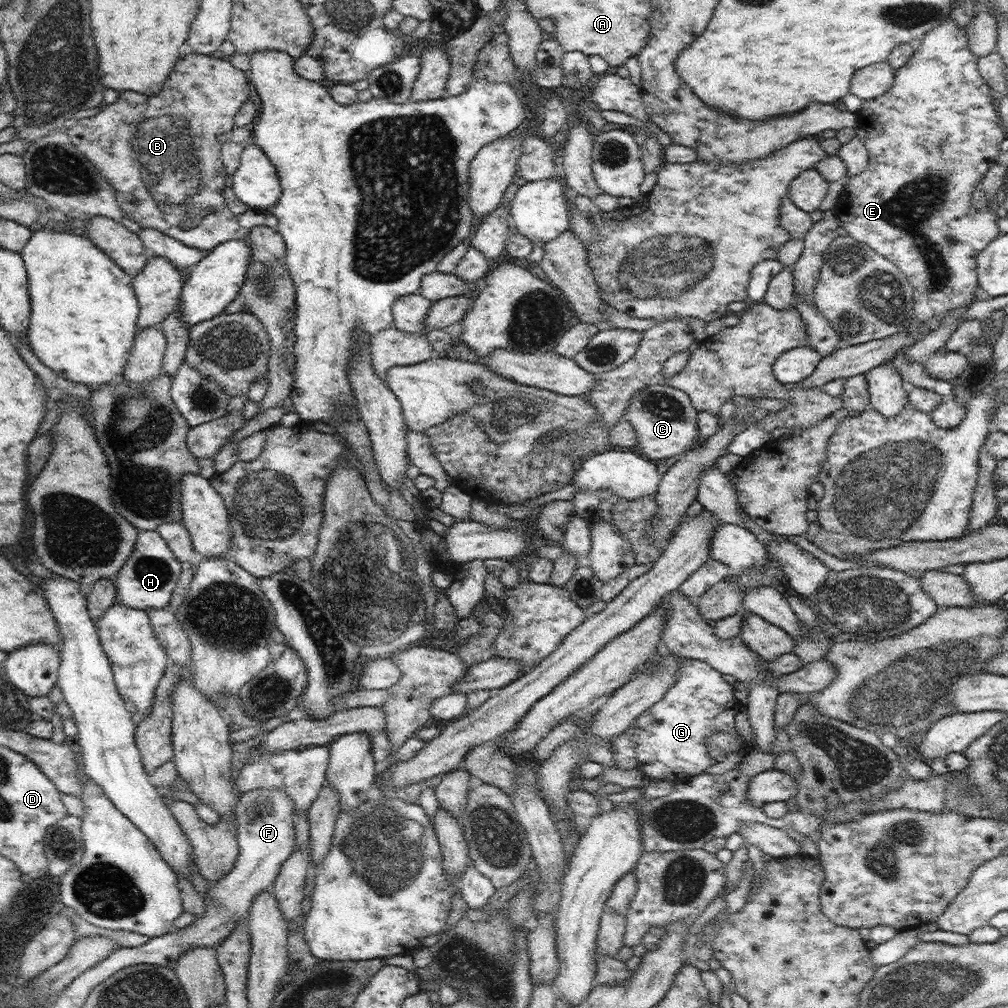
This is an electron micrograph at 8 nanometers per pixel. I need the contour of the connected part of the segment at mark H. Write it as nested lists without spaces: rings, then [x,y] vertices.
[[[138,529],[134,550],[114,578],[117,602],[146,612],[151,608],[170,606],[171,596],[183,567],[183,563],[178,562],[157,530]]]

